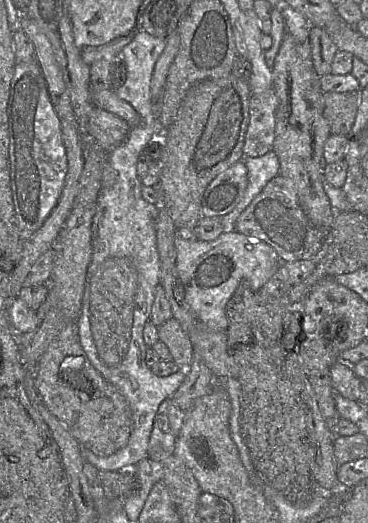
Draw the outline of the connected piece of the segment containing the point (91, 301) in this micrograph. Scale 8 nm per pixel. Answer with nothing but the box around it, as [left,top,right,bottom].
[78,29,187,483]

